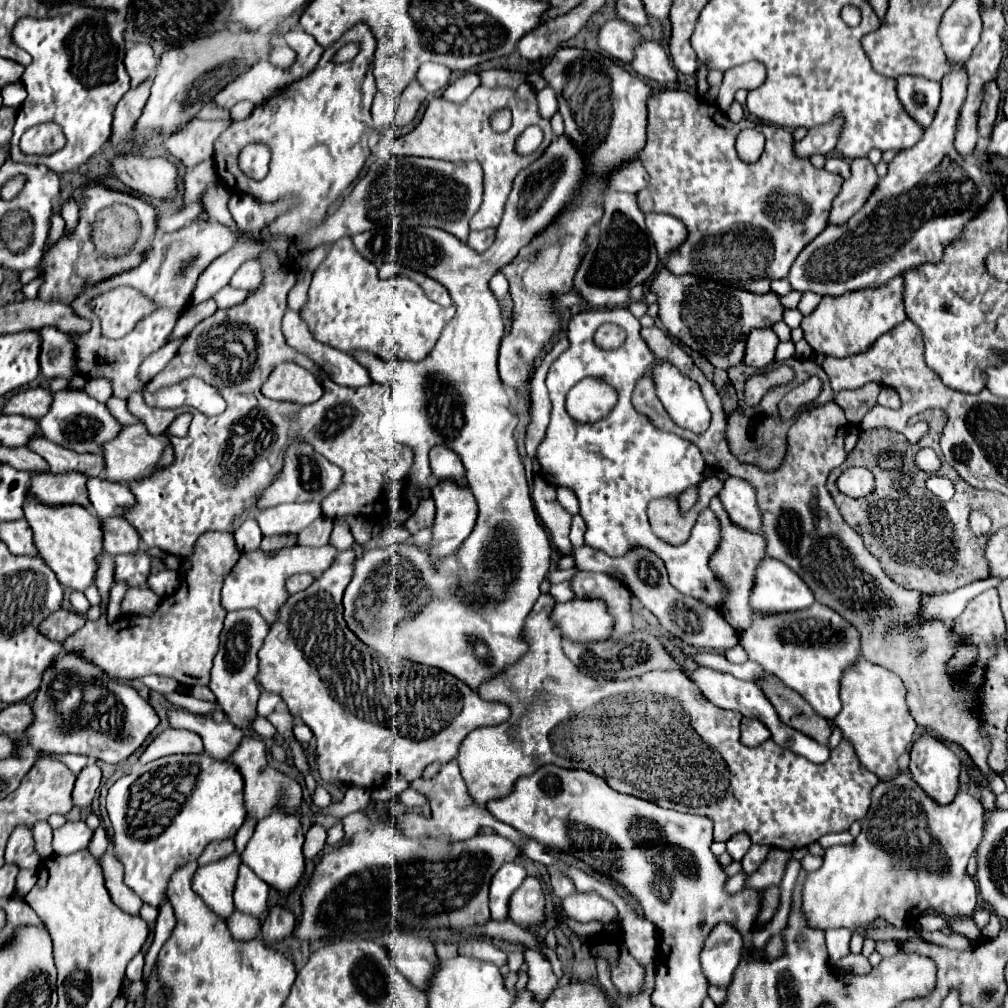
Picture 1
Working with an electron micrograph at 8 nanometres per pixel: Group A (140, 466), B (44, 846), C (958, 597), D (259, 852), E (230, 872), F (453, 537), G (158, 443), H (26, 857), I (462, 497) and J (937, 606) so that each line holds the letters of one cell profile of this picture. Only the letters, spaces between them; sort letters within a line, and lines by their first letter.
A G
B
C J
D
E
F I
H

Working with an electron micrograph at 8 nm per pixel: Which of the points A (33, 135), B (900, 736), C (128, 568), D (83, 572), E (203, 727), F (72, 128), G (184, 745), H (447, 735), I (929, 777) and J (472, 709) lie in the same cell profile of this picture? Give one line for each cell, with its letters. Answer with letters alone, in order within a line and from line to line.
A
B
C
D
E
F
G
H J
I

